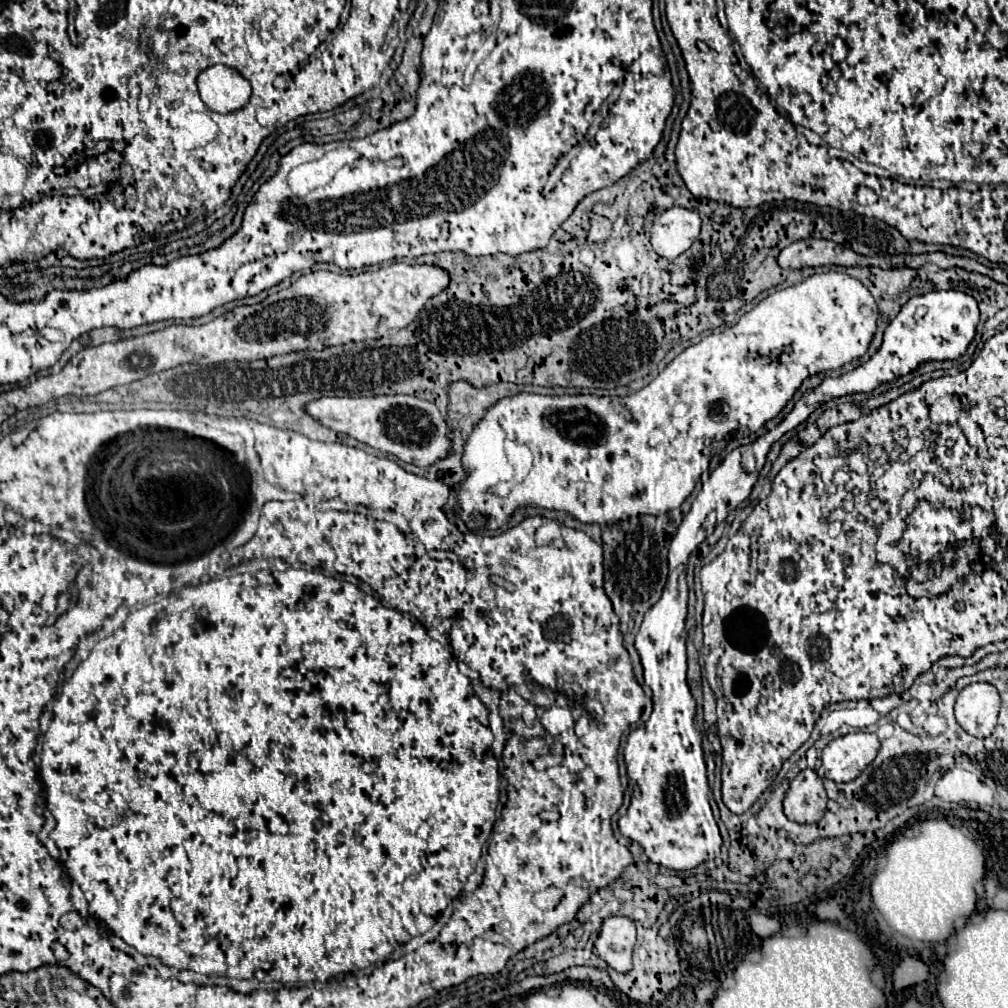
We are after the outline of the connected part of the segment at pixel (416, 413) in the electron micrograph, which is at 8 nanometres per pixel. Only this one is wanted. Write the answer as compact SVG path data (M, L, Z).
M376 395L376 397L322 397L306 405L306 411L322 425L346 433L360 443L390 453L400 461L414 463L416 467L430 467L452 453L452 439L446 419L430 401L414 395Z

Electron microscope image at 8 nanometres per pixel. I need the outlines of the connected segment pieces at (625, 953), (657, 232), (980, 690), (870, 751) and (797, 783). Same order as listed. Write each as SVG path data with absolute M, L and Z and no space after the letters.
M608 917L602 923L600 935L594 943L600 959L618 973L632 969L632 947L636 943L636 927L626 917Z
M686 207L666 209L652 227L652 247L658 255L674 259L696 241L700 235L702 219L698 211Z
M972 683L964 687L954 705L958 725L974 737L990 737L1000 709L1000 695L990 683Z
M848 733L824 747L822 767L824 777L836 783L848 783L856 779L876 757L880 741L874 733Z
M800 771L784 799L784 813L796 823L816 823L826 811L826 791L816 771Z

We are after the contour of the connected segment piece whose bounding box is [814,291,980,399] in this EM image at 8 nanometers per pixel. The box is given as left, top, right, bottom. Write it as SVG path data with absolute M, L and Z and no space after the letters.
M930 291L924 295L916 295L890 321L884 331L884 341L880 349L864 365L840 377L826 377L814 391L820 393L824 399L862 391L868 393L882 383L896 381L898 377L914 371L920 363L958 359L976 335L978 315L978 303L962 291Z

